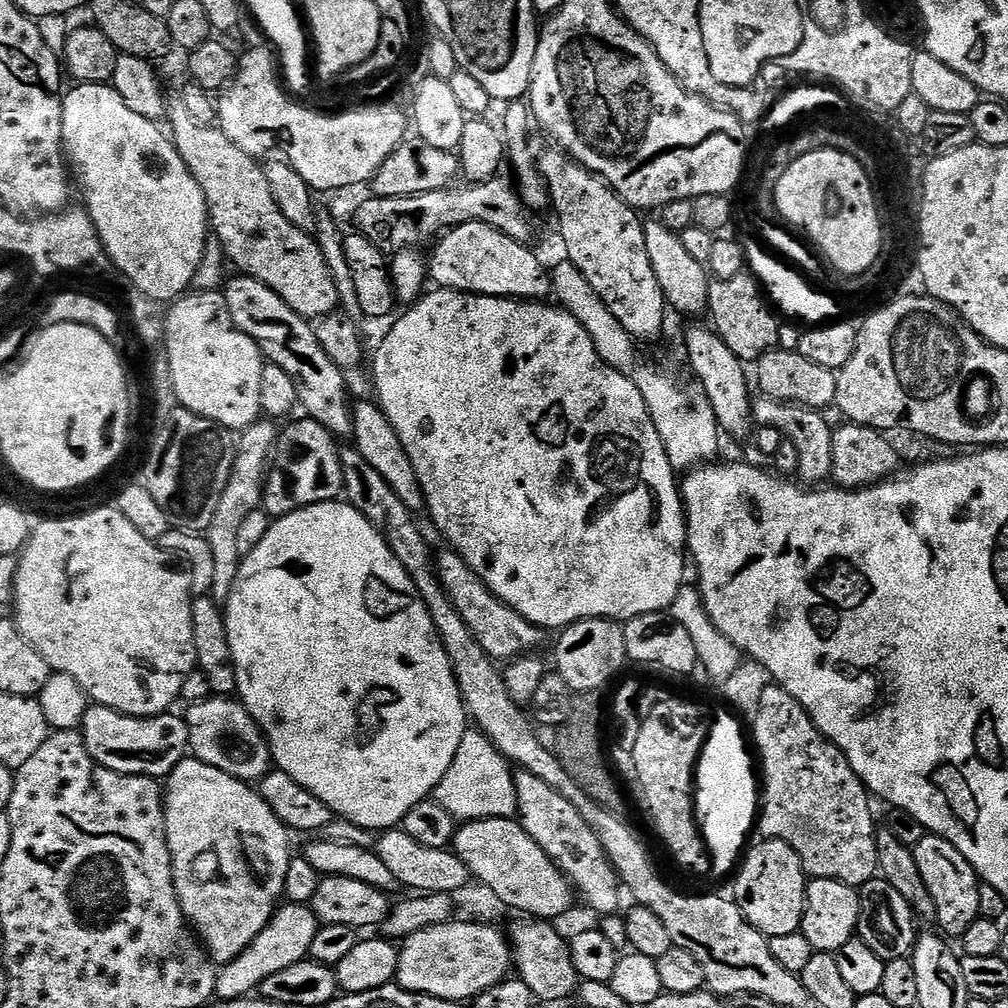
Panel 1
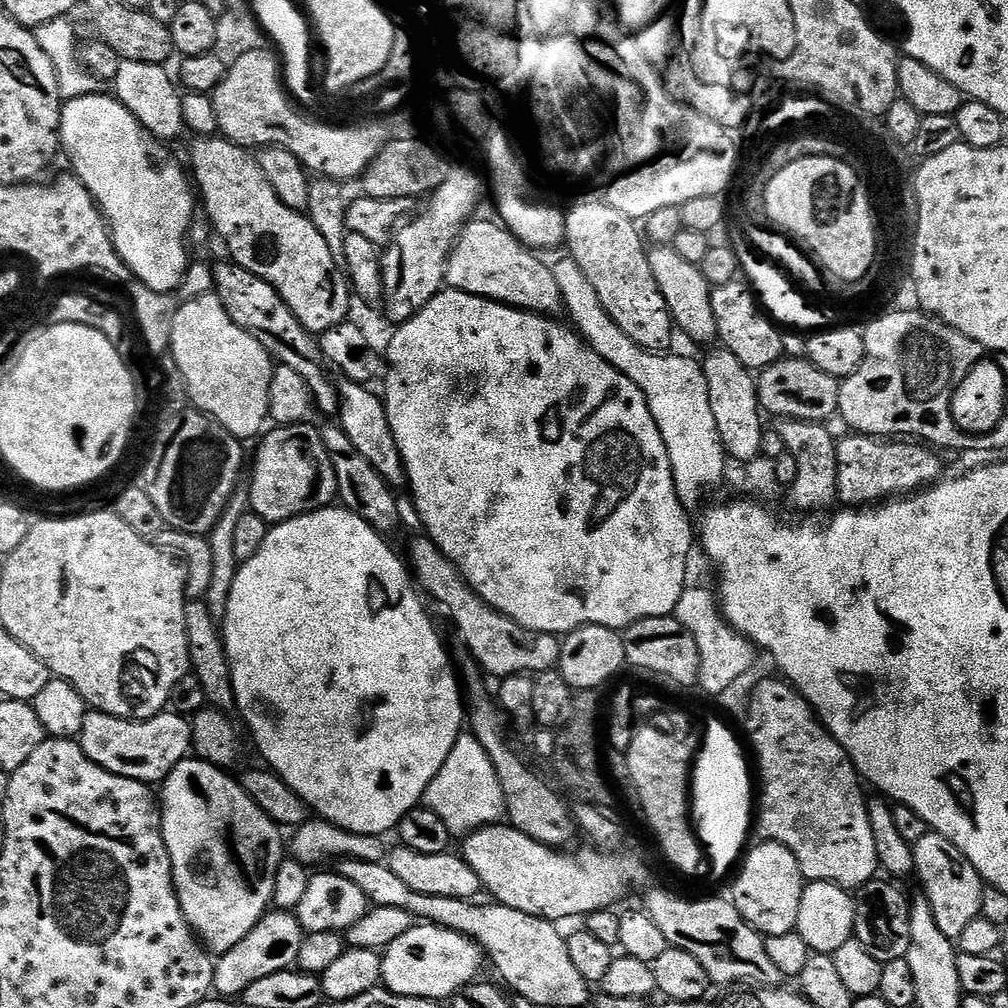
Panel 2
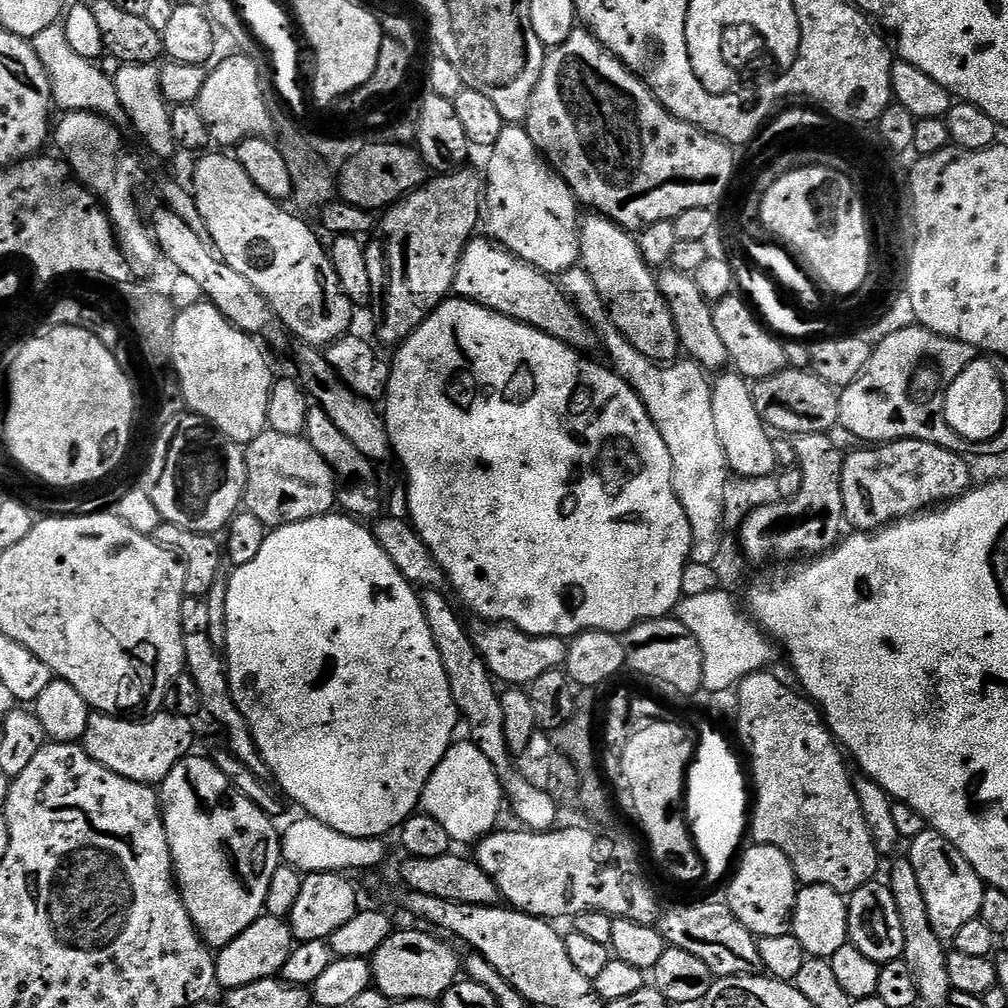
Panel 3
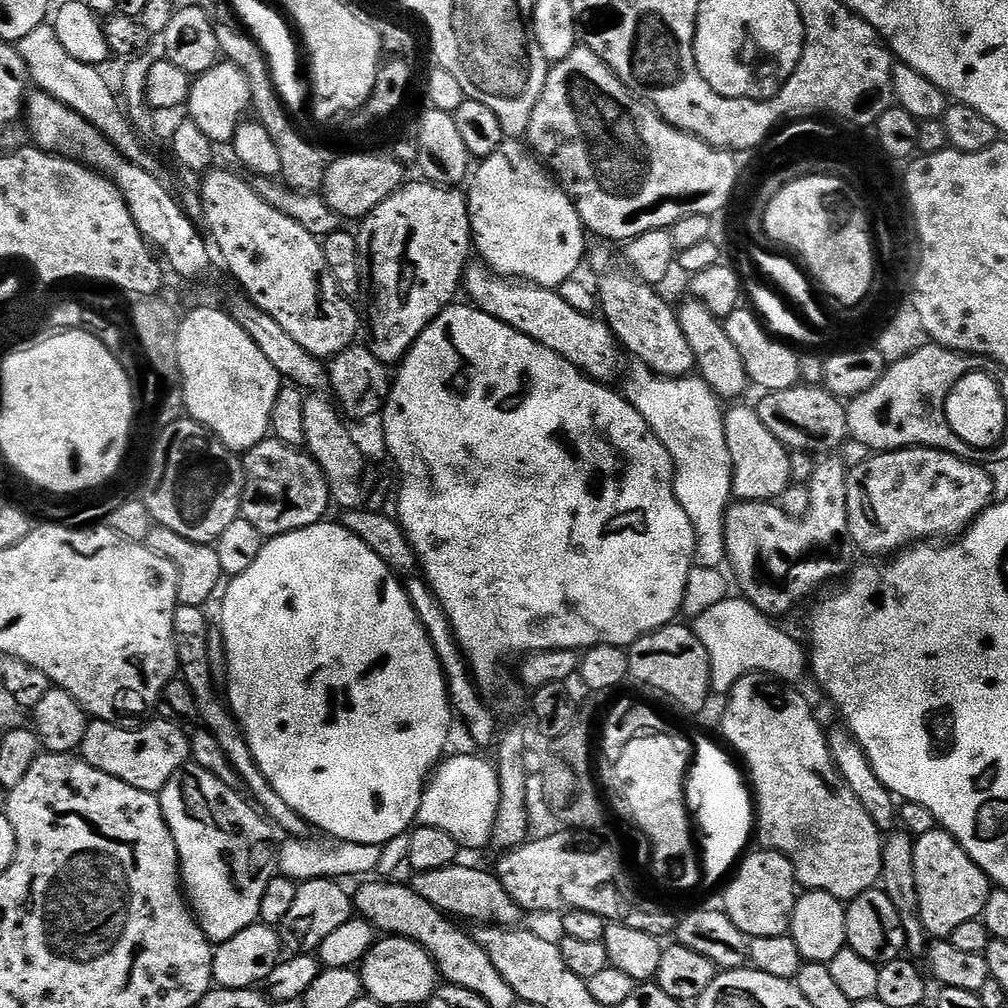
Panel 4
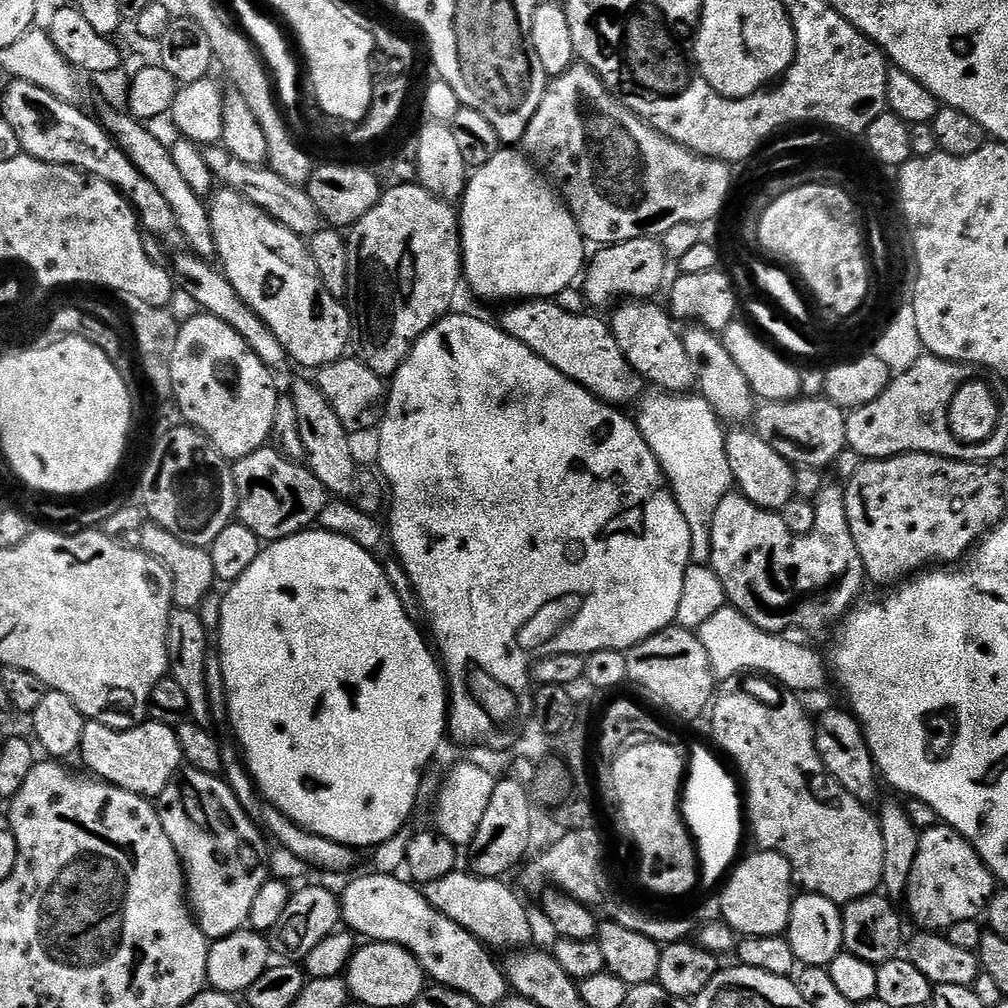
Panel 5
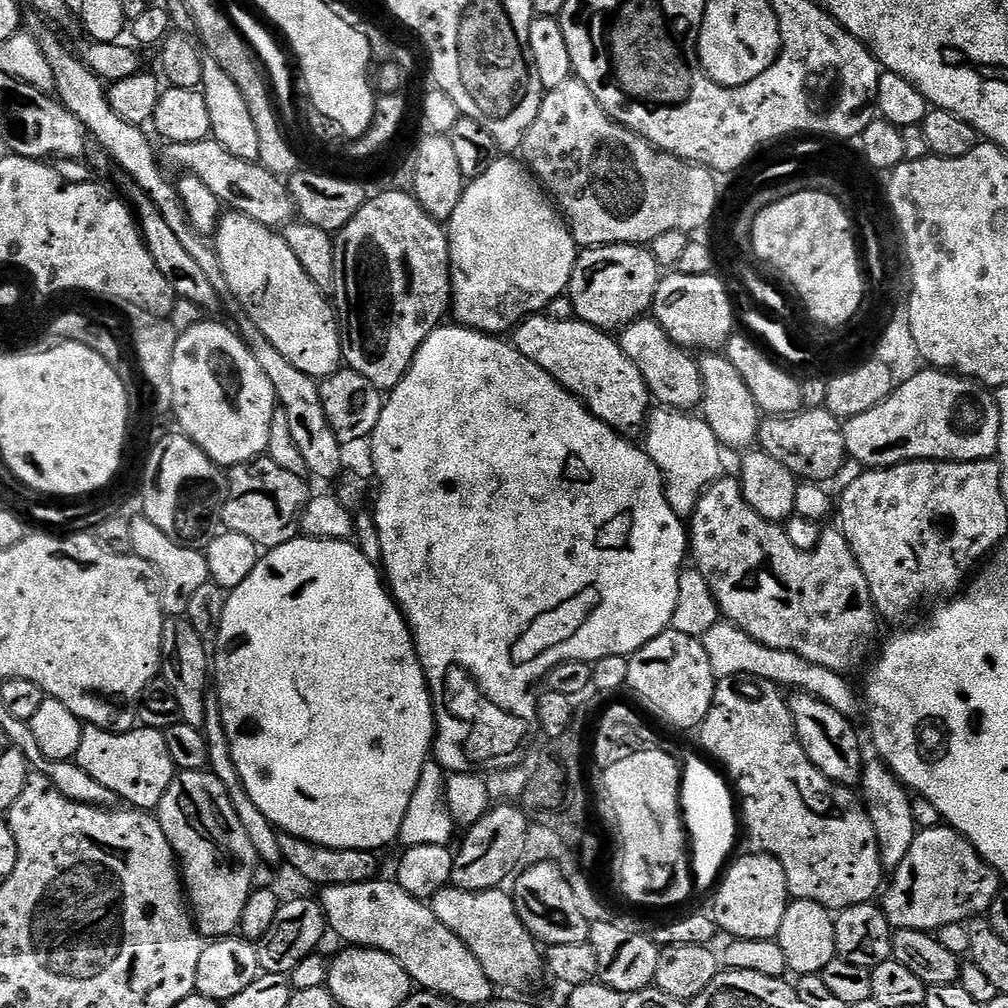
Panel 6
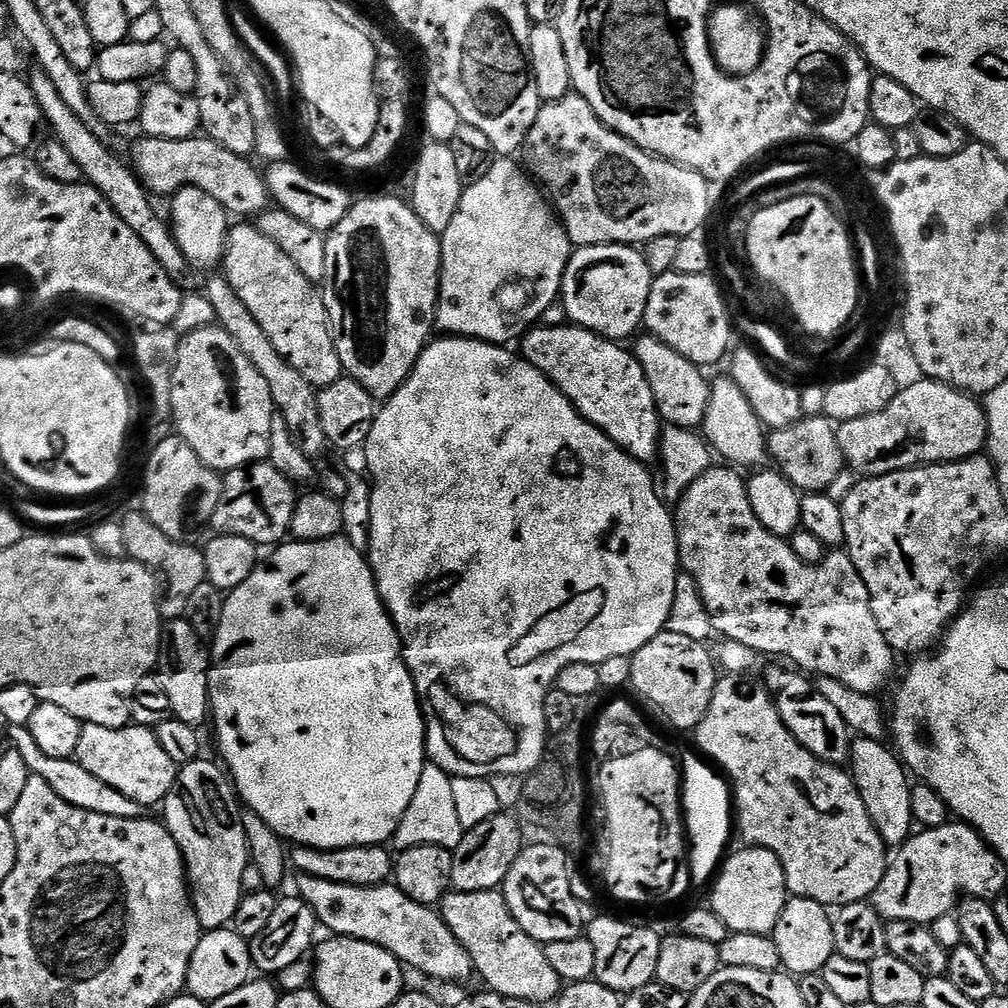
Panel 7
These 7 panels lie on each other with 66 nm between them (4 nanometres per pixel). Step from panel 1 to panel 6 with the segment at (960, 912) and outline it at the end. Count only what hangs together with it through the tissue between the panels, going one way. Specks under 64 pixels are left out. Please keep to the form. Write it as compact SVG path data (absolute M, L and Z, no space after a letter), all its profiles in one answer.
M947 826L922 828L917 831L914 846L910 846L906 858L902 858L902 862L891 873L882 892L882 907L893 929L913 928L919 932L935 933L942 924L957 923L958 916L948 912L951 904L956 904L959 900L968 900L971 896L991 898L997 895L1001 888L999 874L976 853L976 847L961 832L955 832Z

